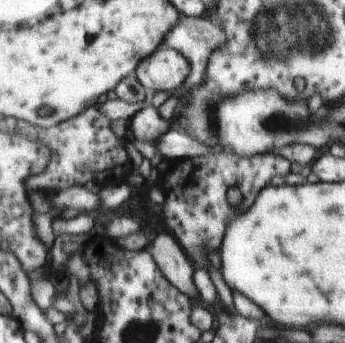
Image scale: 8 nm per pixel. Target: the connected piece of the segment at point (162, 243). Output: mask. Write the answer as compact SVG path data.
M159 234L153 240L153 258L161 266L163 274L169 276L169 280L181 291L189 295L194 301L199 299L197 286L193 284L195 268L191 260L185 256L181 244L171 234Z

